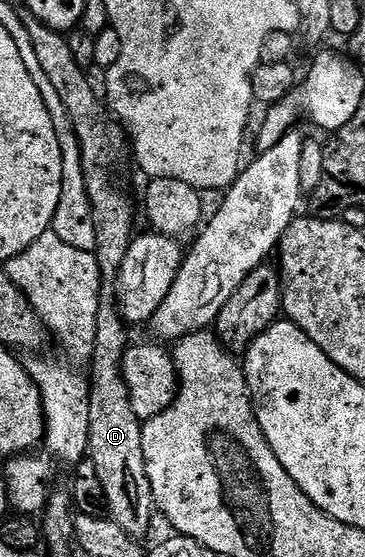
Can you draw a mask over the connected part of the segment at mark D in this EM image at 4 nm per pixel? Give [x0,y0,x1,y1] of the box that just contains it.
[23,18,154,541]

